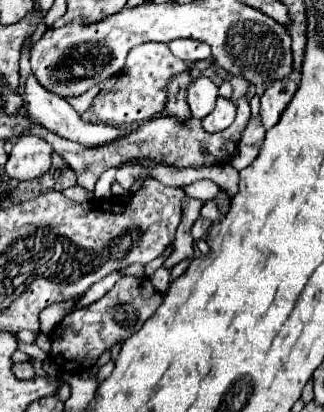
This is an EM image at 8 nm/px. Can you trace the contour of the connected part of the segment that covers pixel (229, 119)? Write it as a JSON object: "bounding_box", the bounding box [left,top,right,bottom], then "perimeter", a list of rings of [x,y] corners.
{"bounding_box":[203,97,237,133],"perimeter":[[[217,97],[215,109],[203,119],[203,129],[209,131],[209,133],[223,131],[223,129],[227,129],[233,123],[235,113],[237,113],[237,105],[231,99]]]}

